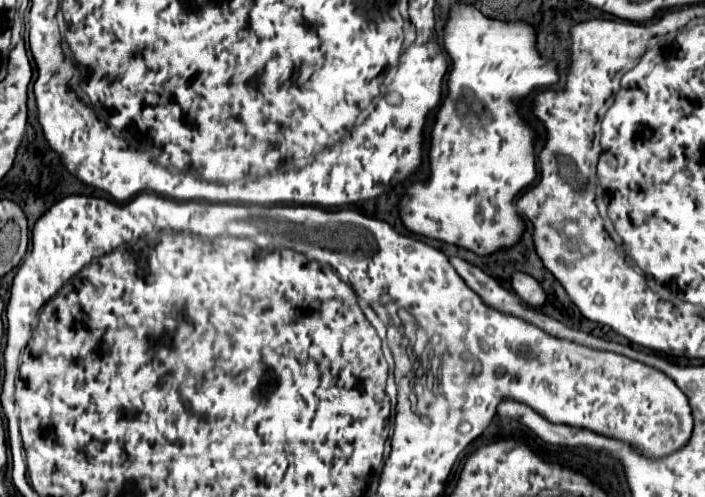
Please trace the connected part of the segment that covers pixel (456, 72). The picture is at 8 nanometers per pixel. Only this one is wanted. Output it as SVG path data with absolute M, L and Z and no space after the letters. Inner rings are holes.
M453 6L451 16L445 26L445 50L453 60L453 68L449 72L449 94L441 104L437 124L433 126L433 140L429 150L429 178L411 184L399 204L401 220L407 230L435 238L441 242L457 244L475 254L493 254L499 248L513 246L523 234L523 220L513 208L513 198L529 186L535 176L535 158L533 158L533 130L525 126L519 118L515 102L525 98L529 92L551 86L557 82L557 66L555 62L541 58L535 50L535 32L529 24L501 22L485 18L473 6Z

